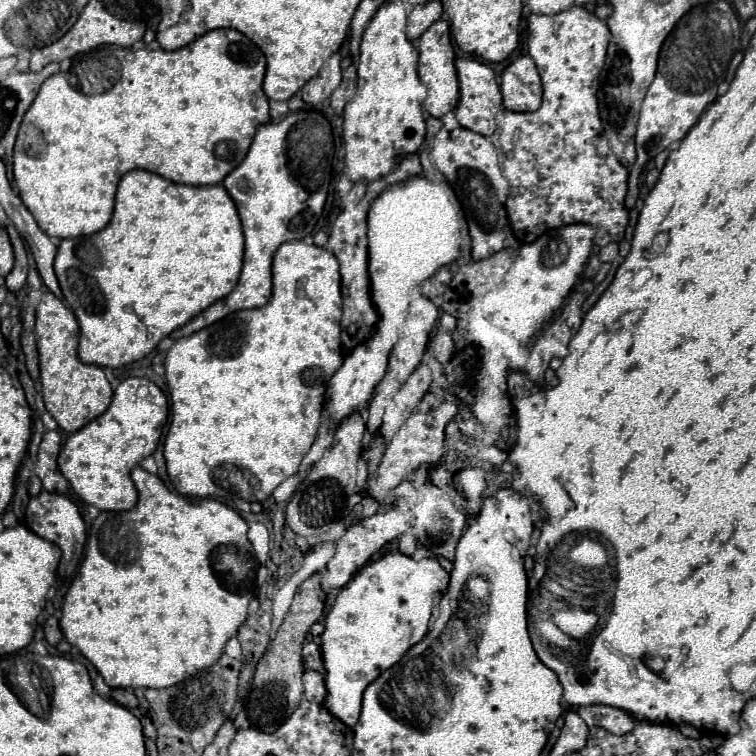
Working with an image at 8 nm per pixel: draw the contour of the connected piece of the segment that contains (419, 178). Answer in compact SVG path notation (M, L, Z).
M413 174L403 182L387 186L369 206L367 210L367 242L369 242L369 294L373 308L377 312L377 320L369 332L369 336L353 348L343 364L331 376L329 388L329 410L327 418L343 418L353 408L361 408L369 402L375 386L385 376L385 368L389 364L389 356L399 340L399 326L403 324L409 310L409 292L419 288L431 276L435 276L441 268L459 260L461 256L461 204L454 192L443 192L439 184L429 180L423 174Z

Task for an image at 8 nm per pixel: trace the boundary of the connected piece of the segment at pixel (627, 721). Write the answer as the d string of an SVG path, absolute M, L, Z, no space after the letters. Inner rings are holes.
M607 706L605 712L603 712L603 718L601 718L603 726L613 732L613 734L625 734L629 732L633 726L635 726L635 716L623 708L617 708L617 706Z

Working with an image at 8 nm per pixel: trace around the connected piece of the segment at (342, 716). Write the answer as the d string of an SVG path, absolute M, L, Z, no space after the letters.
M397 552L373 562L371 566L365 566L353 578L353 582L343 588L331 614L327 614L323 632L323 660L327 668L327 686L329 686L325 706L331 708L331 712L341 722L345 722L347 726L355 726L361 714L363 692L369 686L369 682L373 682L379 676L379 670L387 670L393 664L397 664L411 646L415 646L429 634L433 610L449 590L447 582L451 582L451 578L439 566L437 560L427 558L415 562Z

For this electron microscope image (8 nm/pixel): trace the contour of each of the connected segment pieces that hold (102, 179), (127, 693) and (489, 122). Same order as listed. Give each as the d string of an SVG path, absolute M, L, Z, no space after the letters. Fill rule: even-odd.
M211 30L197 38L195 42L187 44L185 48L167 52L167 50L149 50L149 48L123 48L123 46L103 46L89 50L85 54L79 54L73 58L69 70L61 70L53 76L49 76L41 88L39 94L29 108L21 132L17 136L15 154L13 154L13 176L15 186L19 190L19 196L23 204L29 208L29 212L35 216L39 228L51 236L51 238L79 238L79 236L91 236L93 232L99 232L105 228L113 216L113 202L115 202L115 190L123 174L129 170L141 168L149 170L153 174L159 174L171 182L181 184L193 184L193 186L205 186L205 184L219 184L223 178L241 164L245 158L255 130L259 124L269 122L269 100L261 94L261 84L265 78L265 56L259 48L253 48L251 42L237 30Z
M111 688L109 696L111 696L115 702L119 702L119 704L123 704L123 706L127 706L127 708L137 706L137 698L135 698L135 694L133 694L131 690L127 690L127 688L115 688L115 690Z
M459 58L457 72L459 72L459 86L461 86L461 100L455 110L455 116L459 126L483 136L493 136L497 130L497 114L503 108L503 96L495 72L487 64L475 58Z

